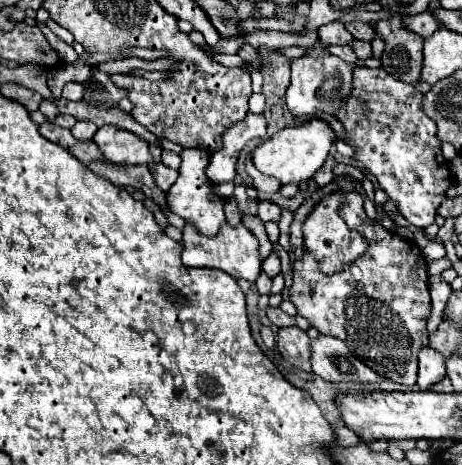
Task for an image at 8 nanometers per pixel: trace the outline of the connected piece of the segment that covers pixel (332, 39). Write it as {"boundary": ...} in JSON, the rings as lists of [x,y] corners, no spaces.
{"boundary":[[[338,20],[338,22],[330,22],[326,26],[322,26],[318,30],[318,38],[326,44],[350,44],[354,38],[352,34],[344,28],[344,24]]]}

